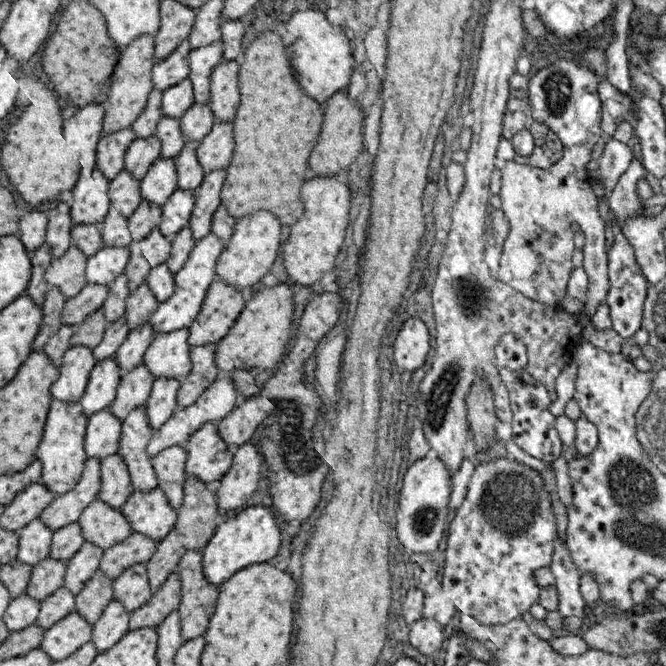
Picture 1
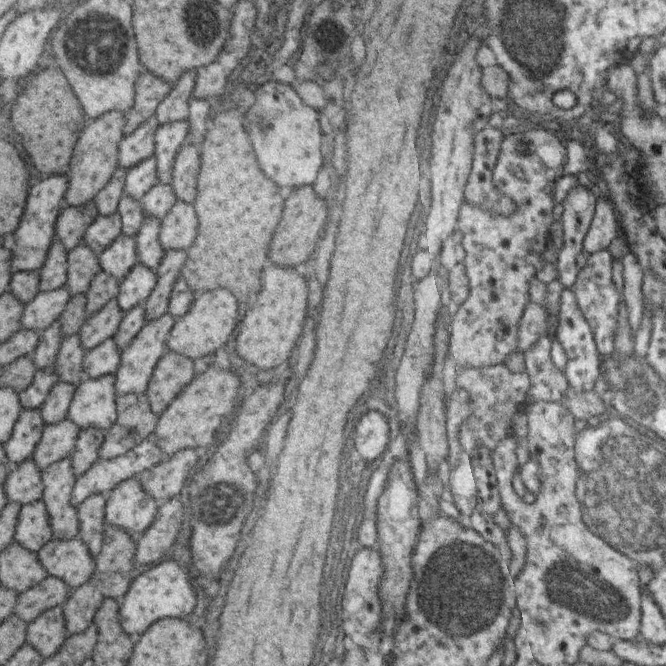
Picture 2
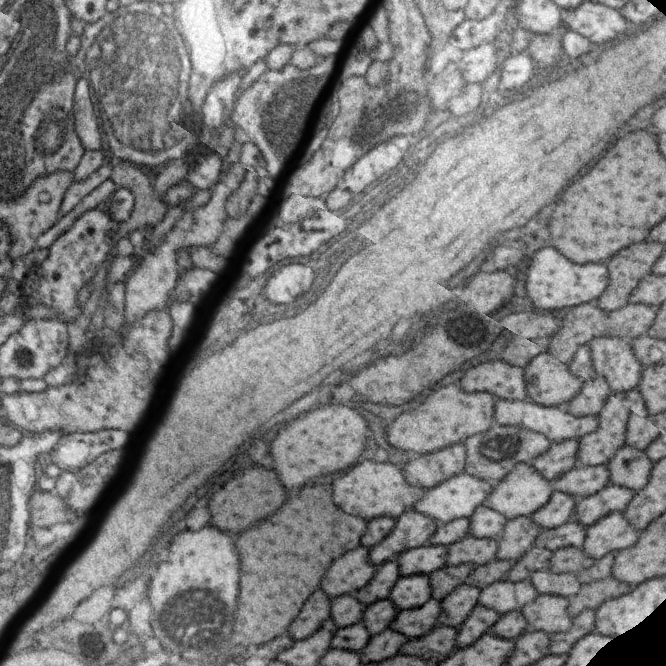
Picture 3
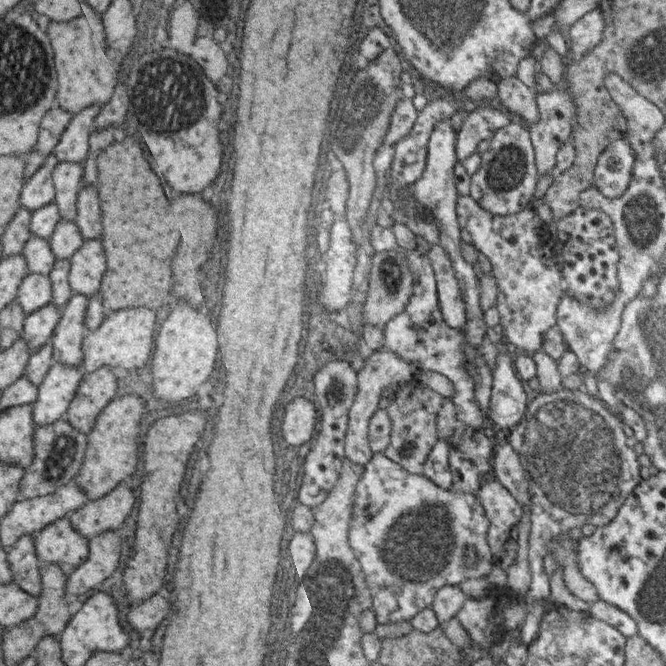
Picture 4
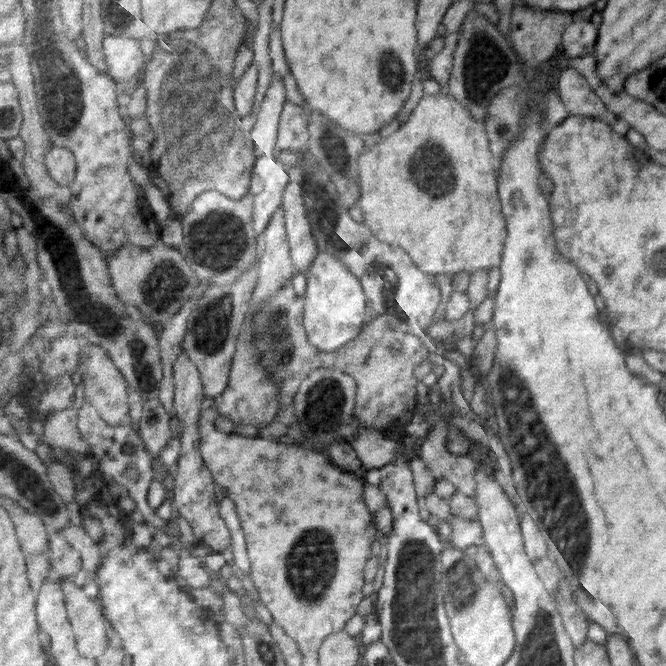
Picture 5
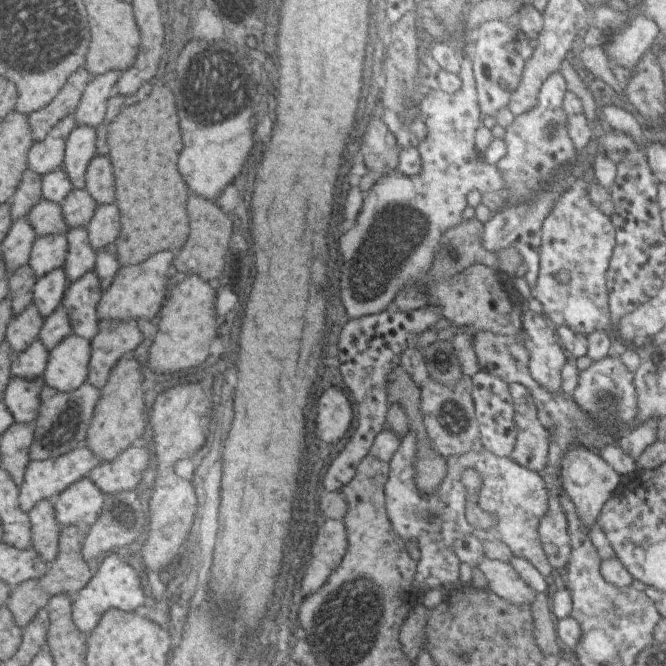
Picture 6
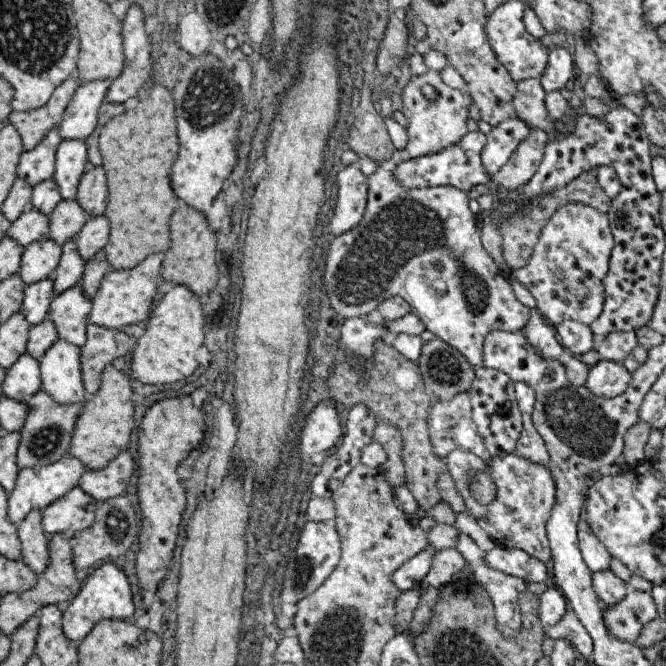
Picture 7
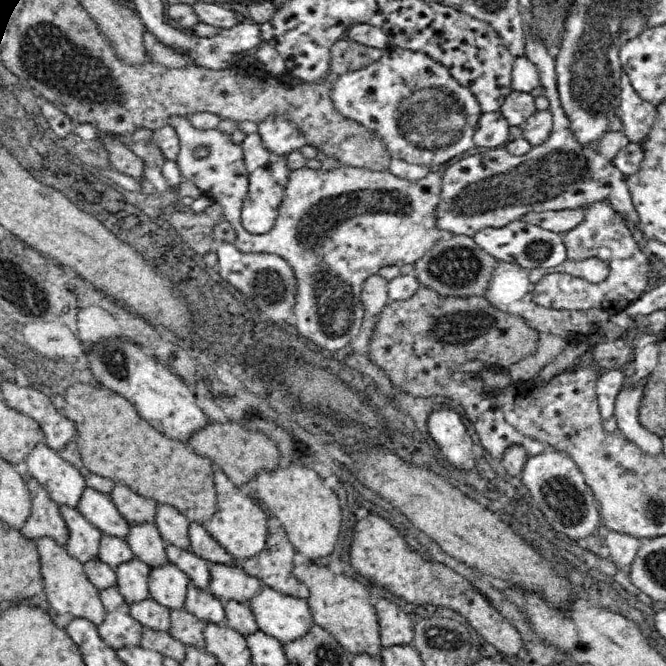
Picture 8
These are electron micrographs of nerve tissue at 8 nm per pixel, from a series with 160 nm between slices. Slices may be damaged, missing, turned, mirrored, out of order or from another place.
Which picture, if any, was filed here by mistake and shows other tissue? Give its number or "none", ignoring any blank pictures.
5

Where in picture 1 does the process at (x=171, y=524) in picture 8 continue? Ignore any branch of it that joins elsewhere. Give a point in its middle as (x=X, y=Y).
(x=214, y=153)

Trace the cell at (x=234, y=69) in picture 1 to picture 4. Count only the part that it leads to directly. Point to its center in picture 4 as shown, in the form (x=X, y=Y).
(x=87, y=220)

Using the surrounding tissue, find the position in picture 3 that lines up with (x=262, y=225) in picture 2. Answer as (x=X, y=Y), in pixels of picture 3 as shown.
(x=254, y=527)

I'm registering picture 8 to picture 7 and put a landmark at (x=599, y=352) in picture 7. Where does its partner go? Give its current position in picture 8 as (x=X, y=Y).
(x=514, y=122)

